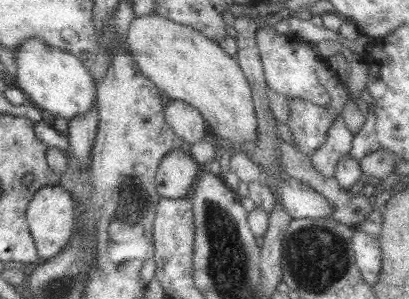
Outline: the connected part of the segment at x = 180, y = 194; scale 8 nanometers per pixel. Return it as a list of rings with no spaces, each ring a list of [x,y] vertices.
[[[187,147],[167,153],[159,165],[156,175],[157,193],[161,197],[177,199],[189,197],[191,186],[204,170],[191,157]]]

